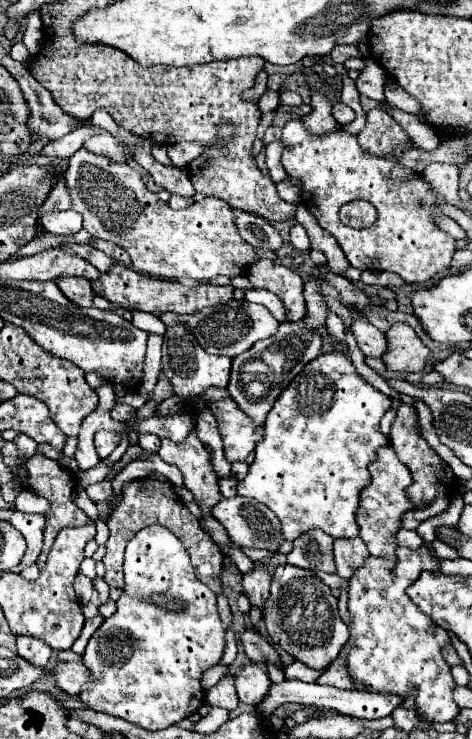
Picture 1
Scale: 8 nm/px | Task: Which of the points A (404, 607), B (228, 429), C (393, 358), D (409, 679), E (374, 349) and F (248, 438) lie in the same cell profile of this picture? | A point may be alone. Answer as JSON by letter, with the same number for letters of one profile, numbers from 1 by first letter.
{"A":1,"B":2,"C":3,"D":1,"E":4,"F":2}

